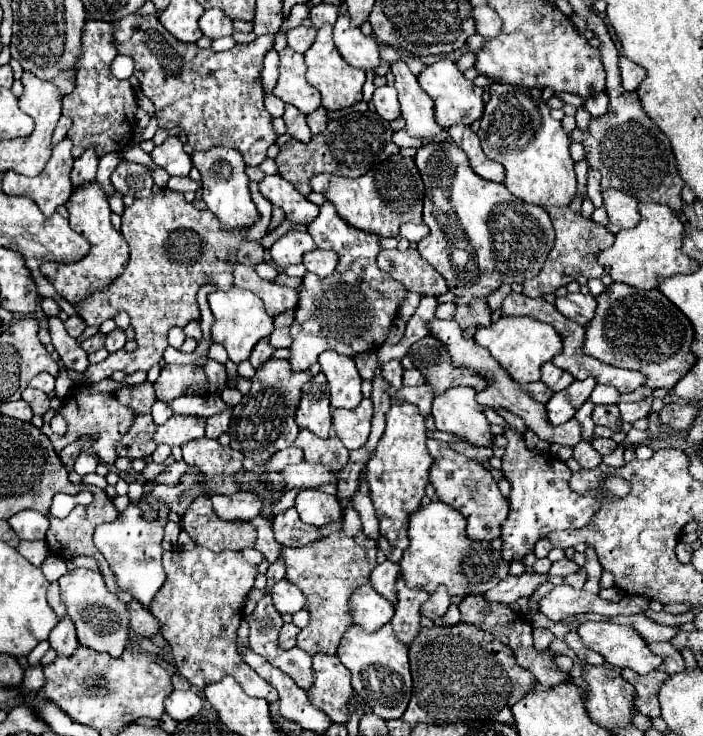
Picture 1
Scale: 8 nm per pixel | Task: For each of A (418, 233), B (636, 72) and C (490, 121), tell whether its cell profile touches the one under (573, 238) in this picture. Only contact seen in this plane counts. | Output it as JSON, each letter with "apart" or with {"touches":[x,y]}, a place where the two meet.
{"A":"apart","B":"apart","C":{"touches":[555,205]}}

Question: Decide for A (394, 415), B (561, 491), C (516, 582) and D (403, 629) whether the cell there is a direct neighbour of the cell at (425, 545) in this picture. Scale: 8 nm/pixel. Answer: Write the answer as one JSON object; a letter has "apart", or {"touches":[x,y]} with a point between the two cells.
{"A":{"touches":[408,526]},"B":{"touches":[504,556]},"C":{"touches":[496,584]},"D":{"touches":[413,586]}}

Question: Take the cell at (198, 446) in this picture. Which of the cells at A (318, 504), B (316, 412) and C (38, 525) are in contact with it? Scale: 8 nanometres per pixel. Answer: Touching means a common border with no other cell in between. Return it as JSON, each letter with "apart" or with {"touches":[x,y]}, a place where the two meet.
{"A":"apart","B":"apart","C":"apart"}

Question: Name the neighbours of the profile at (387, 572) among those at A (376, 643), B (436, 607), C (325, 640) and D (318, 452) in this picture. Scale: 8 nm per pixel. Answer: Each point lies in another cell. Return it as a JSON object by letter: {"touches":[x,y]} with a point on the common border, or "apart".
{"A":"apart","B":"apart","C":{"touches":[371,571]},"D":"apart"}

